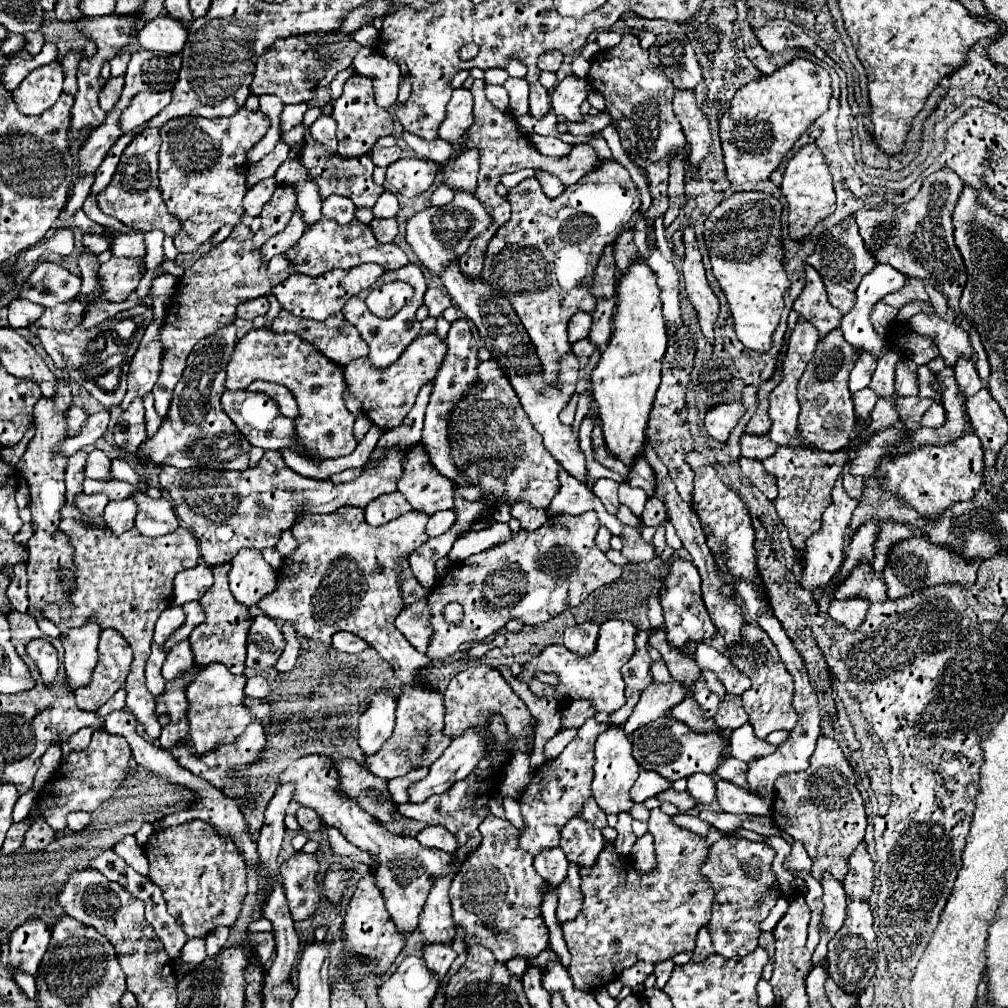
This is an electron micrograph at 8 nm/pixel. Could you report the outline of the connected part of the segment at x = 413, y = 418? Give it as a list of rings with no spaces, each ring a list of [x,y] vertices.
[[[427,382],[419,394],[417,394],[417,402],[411,408],[411,412],[405,416],[405,420],[397,426],[391,428],[387,432],[381,434],[377,448],[373,452],[381,452],[381,448],[391,448],[393,444],[401,446],[401,448],[413,448],[413,444],[421,442],[421,430],[423,430],[423,418],[425,418],[425,408],[429,404],[429,396],[433,390],[433,382]]]

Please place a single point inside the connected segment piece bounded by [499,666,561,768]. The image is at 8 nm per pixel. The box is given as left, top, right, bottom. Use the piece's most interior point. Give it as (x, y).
(538, 697)

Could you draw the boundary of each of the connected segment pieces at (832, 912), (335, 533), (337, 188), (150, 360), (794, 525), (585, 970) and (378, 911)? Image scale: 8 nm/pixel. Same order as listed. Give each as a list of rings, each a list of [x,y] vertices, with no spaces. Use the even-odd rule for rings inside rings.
[[[829,872],[823,874],[821,878],[823,886],[823,914],[821,914],[821,924],[819,924],[819,946],[813,952],[813,964],[817,964],[821,958],[827,956],[827,944],[835,936],[835,932],[843,926],[845,920],[845,890],[841,888],[841,882],[835,880]]]
[[[341,506],[331,514],[301,514],[291,526],[297,548],[289,560],[283,558],[275,590],[257,602],[271,618],[293,622],[301,636],[323,644],[331,644],[335,632],[353,632],[393,666],[401,682],[395,730],[379,752],[363,754],[367,770],[387,780],[405,776],[413,768],[431,766],[449,746],[449,736],[443,734],[443,692],[431,690],[417,678],[431,660],[417,652],[393,624],[403,610],[401,592],[397,592],[397,556],[409,558],[429,538],[425,536],[427,518],[427,514],[411,510],[377,528],[365,524],[363,510],[355,506]]]
[[[305,128],[305,148],[303,148],[301,162],[305,162],[305,168],[311,172],[313,182],[319,186],[319,194],[321,194],[323,200],[325,200],[327,196],[339,192],[341,196],[351,198],[357,208],[371,208],[371,206],[377,202],[377,196],[381,196],[381,192],[385,190],[383,186],[377,186],[377,184],[373,182],[373,178],[371,178],[371,174],[373,174],[373,162],[371,162],[371,158],[359,156],[359,158],[345,160],[345,158],[339,158],[339,156],[329,156],[329,154],[321,148],[321,144],[317,144],[317,142],[311,138],[309,128]]]
[[[153,320],[147,326],[145,336],[129,364],[127,394],[121,402],[121,410],[127,410],[135,396],[143,396],[155,386],[157,368],[161,368],[161,344],[157,344],[157,328],[161,328],[161,320]]]
[[[779,446],[777,452],[763,462],[765,470],[775,476],[777,480],[777,498],[773,500],[779,518],[789,530],[789,540],[793,548],[803,554],[805,552],[805,542],[811,534],[815,534],[821,528],[821,516],[825,508],[832,502],[831,488],[835,484],[835,478],[841,474],[841,466],[826,461],[833,453],[819,450],[811,450],[802,447]],[[817,483],[819,483],[819,494],[817,495]],[[822,498],[825,500],[822,501]],[[823,502],[823,504],[822,504]]]
[[[659,808],[651,810],[649,832],[655,840],[655,860],[657,860],[657,866],[651,872],[641,874],[629,856],[621,856],[615,852],[615,844],[607,844],[603,852],[597,856],[593,866],[579,868],[583,908],[573,920],[561,924],[563,938],[571,952],[569,976],[577,990],[603,988],[611,980],[619,978],[625,968],[641,960],[661,962],[673,958],[679,952],[691,952],[699,928],[709,922],[713,890],[709,888],[709,884],[705,884],[705,880],[701,880],[699,874],[699,866],[701,860],[705,860],[707,856],[709,844],[705,842],[703,836],[675,826],[671,818],[663,814]]]
[[[365,874],[359,884],[357,890],[349,902],[347,914],[345,914],[345,922],[343,922],[343,934],[345,934],[345,948],[349,950],[349,954],[361,954],[365,956],[371,966],[367,972],[381,976],[387,970],[387,964],[391,964],[397,954],[401,952],[403,944],[407,942],[407,934],[399,932],[395,922],[391,920],[387,908],[385,908],[385,896],[381,892],[381,888],[375,884],[375,876],[373,874]]]

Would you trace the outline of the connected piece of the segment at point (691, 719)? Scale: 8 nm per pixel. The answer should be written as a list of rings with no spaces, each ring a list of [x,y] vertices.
[[[687,696],[681,704],[677,704],[677,708],[673,708],[671,716],[677,718],[677,720],[681,720],[681,722],[685,722],[695,732],[721,732],[727,738],[727,732],[725,730],[717,728],[711,718],[705,718],[703,716],[699,704],[691,696]]]

